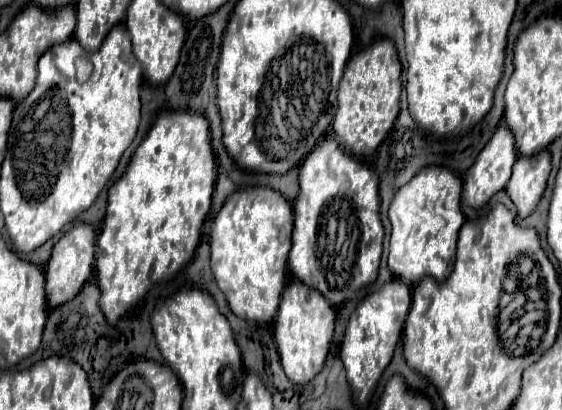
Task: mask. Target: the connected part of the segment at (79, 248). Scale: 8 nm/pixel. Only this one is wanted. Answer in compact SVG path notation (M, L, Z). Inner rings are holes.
M79 223L77 227L73 227L65 237L61 237L51 253L51 259L45 267L45 299L49 307L59 307L67 301L71 301L81 289L83 285L89 281L91 271L93 271L93 261L95 261L95 231L91 225Z

